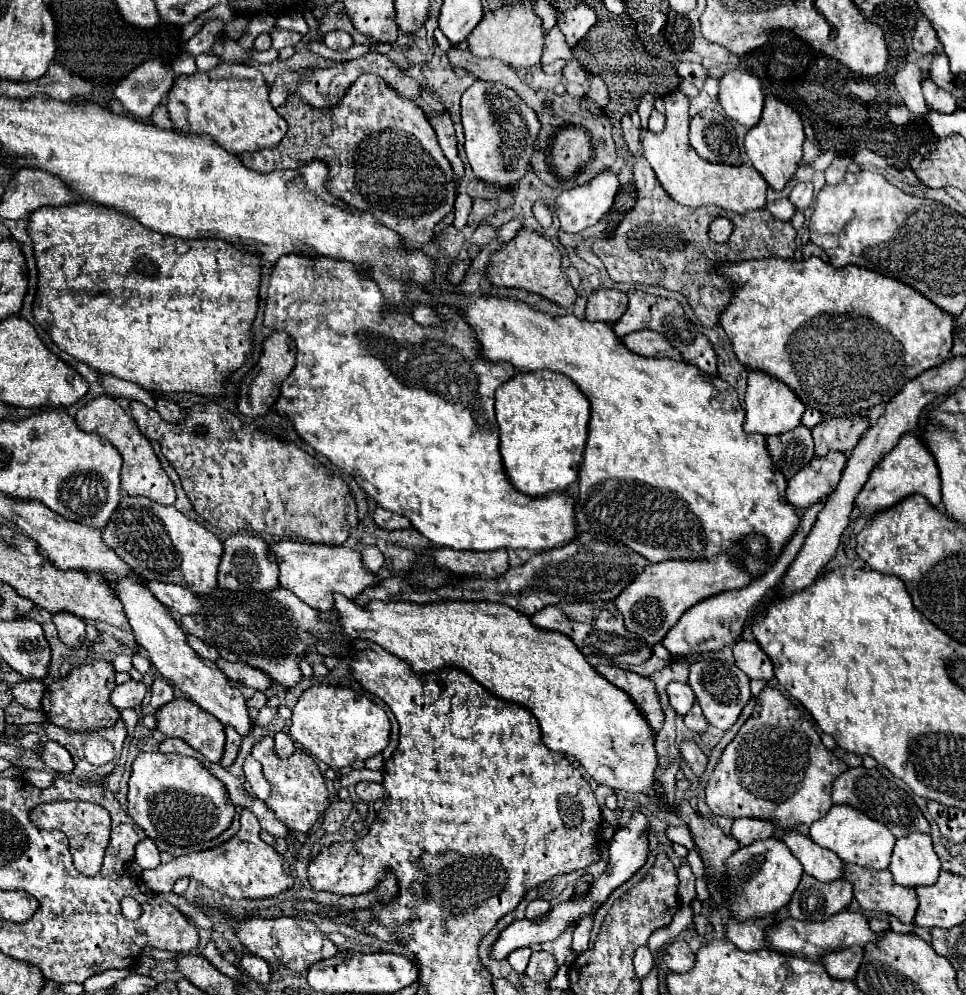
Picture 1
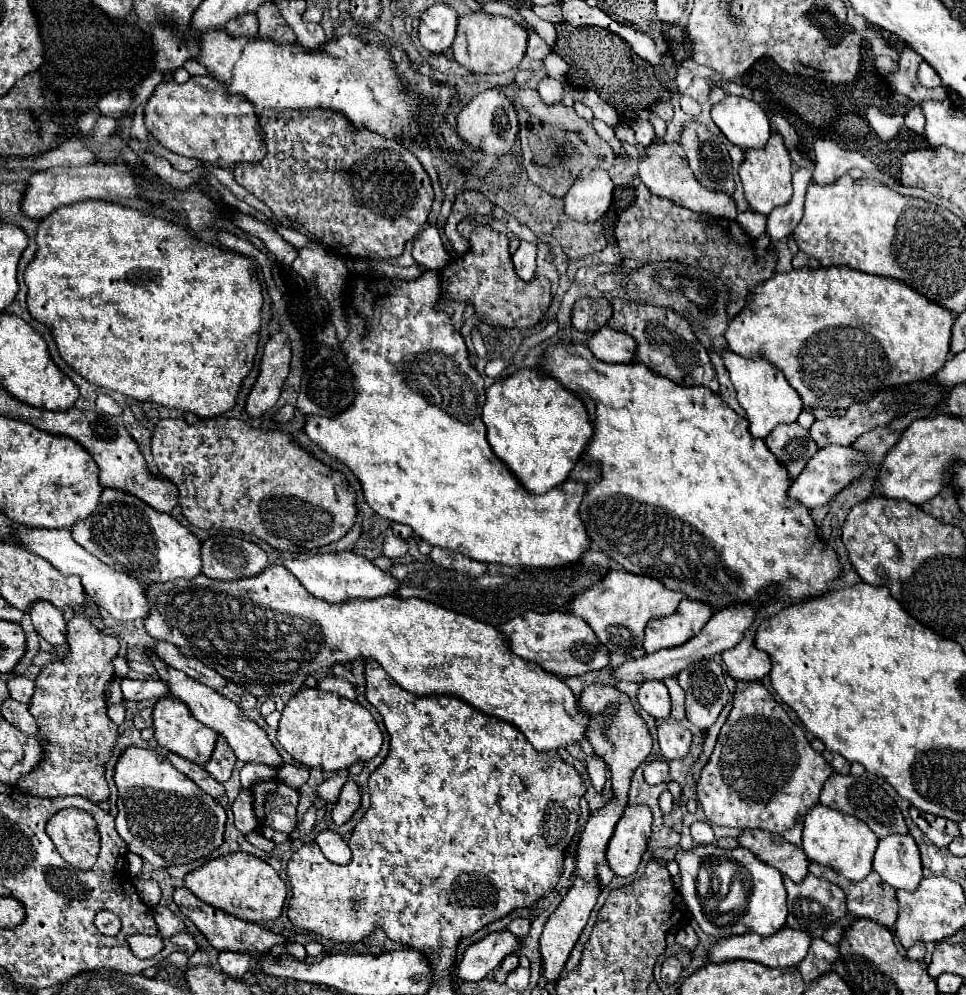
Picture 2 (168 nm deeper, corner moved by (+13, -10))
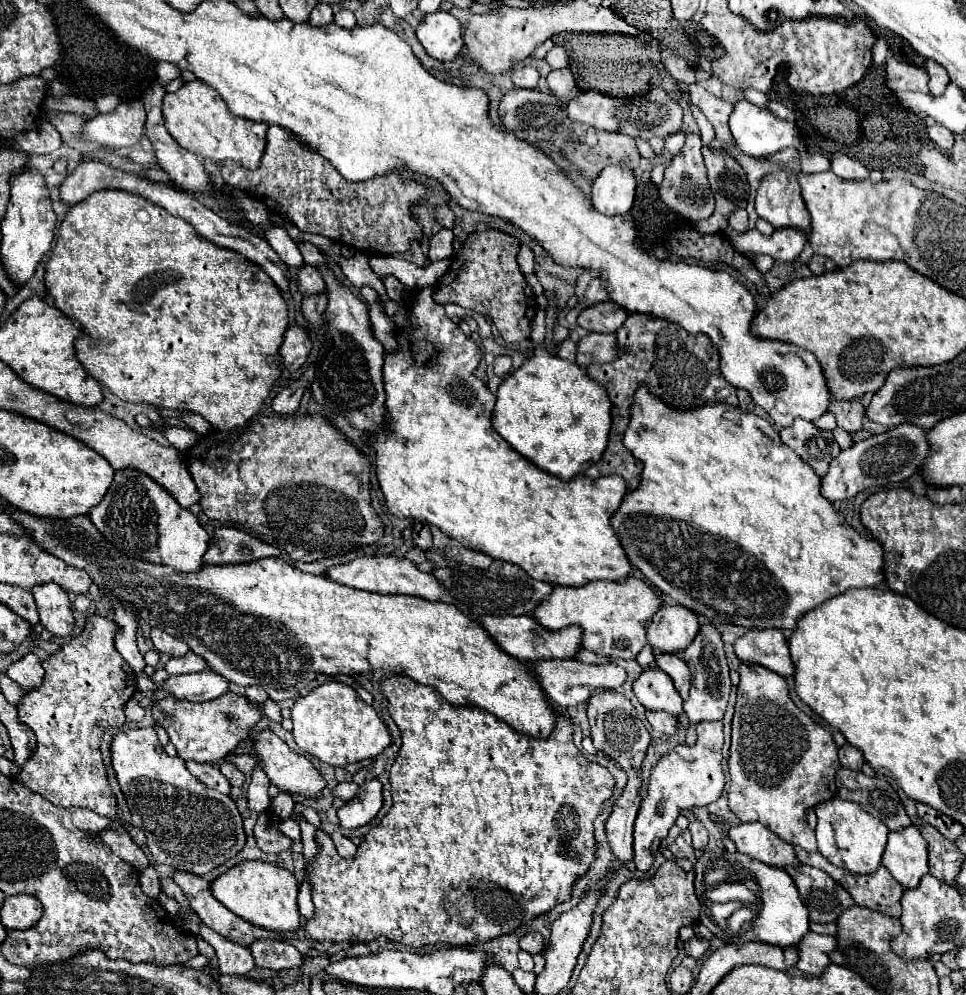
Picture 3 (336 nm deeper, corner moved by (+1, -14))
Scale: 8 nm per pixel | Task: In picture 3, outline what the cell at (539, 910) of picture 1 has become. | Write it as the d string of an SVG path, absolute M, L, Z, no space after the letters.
M531 930L531 932L527 932L527 934L519 940L519 946L521 946L521 950L525 950L525 952L529 952L529 954L537 954L537 952L543 950L543 936L541 936L539 932Z

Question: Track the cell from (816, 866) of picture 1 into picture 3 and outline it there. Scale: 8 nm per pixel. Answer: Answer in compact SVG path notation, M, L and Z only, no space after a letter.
M739 824L729 830L729 836L737 844L739 852L749 854L763 864L771 864L775 868L799 866L793 846L777 838L777 834L771 834L771 830L767 830L763 824Z

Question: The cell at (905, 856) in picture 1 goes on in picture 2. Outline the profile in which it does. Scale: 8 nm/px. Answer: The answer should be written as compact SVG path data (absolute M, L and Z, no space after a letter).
M891 834L879 840L873 856L873 870L893 888L913 892L919 886L921 858L911 834Z

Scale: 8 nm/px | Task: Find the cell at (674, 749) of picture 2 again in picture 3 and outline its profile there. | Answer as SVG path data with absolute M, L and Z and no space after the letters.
M647 712L647 720L649 724L659 730L661 734L667 734L667 736L677 736L677 718L667 714L667 712Z

